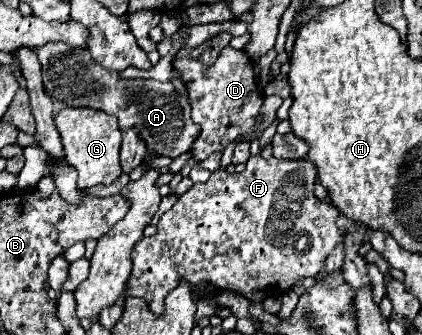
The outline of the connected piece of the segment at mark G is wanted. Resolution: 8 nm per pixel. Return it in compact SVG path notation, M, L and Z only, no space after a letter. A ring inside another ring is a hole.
M65 108L55 118L57 130L63 142L63 160L79 172L77 188L85 190L97 184L111 184L121 176L119 148L121 148L121 130L117 116L109 116L101 110L91 108Z

